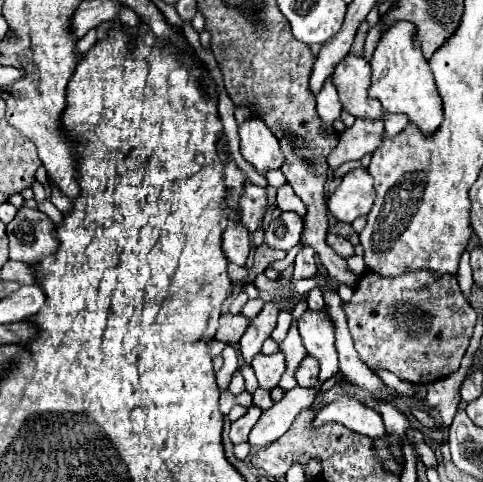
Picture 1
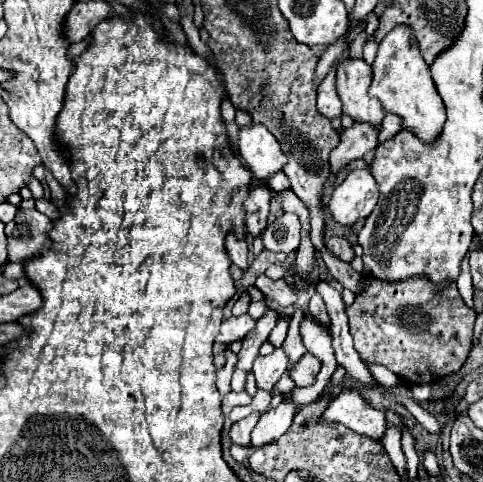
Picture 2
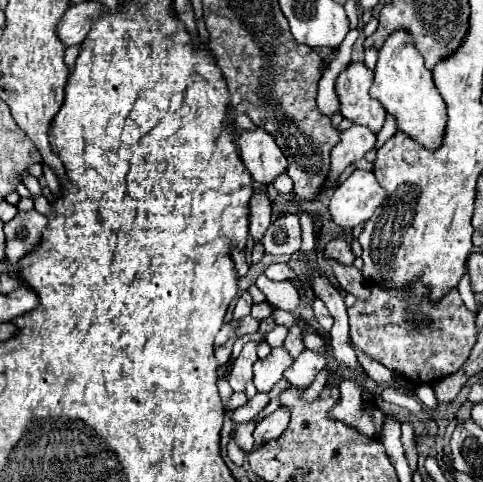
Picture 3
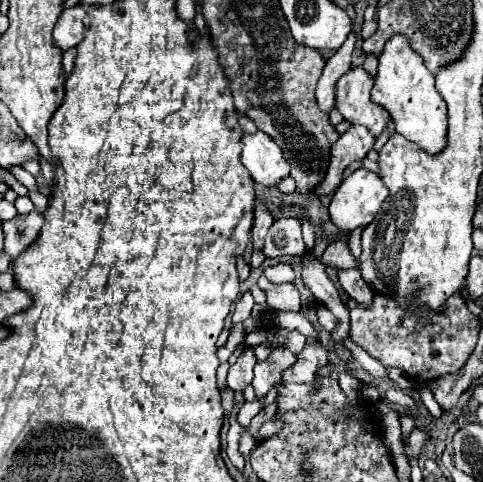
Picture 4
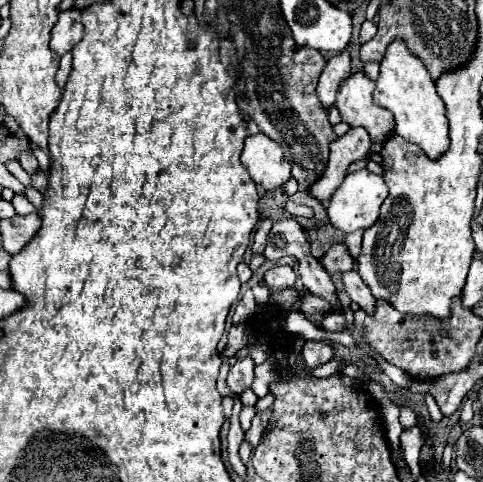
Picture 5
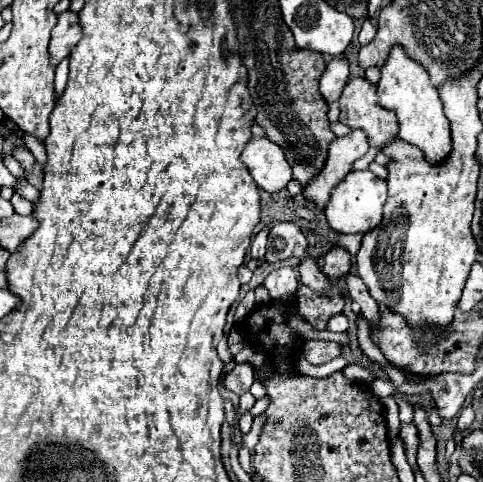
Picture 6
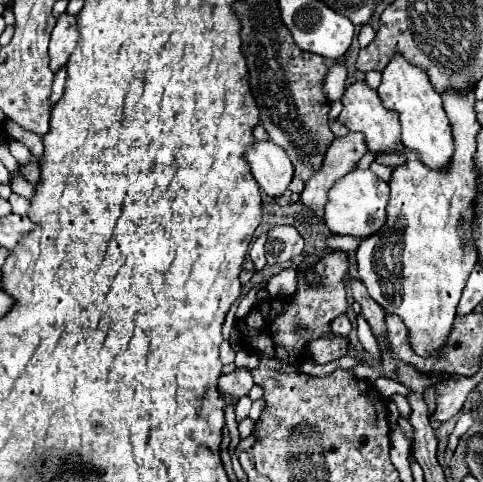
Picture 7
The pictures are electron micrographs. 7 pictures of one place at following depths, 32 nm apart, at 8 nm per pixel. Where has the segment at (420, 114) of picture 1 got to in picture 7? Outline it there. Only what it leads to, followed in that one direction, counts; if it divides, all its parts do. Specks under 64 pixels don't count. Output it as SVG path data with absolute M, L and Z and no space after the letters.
M396 52L382 70L378 96L384 108L398 114L398 120L402 124L402 142L420 152L420 160L424 160L430 168L444 168L444 164L448 164L448 160L452 158L452 132L440 104L440 94L430 84L428 74Z

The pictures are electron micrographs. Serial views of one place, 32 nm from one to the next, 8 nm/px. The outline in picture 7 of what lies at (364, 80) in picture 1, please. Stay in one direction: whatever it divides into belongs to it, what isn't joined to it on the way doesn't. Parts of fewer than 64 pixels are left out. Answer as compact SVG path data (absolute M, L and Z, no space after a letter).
M362 80L352 82L344 90L342 106L344 108L342 108L340 116L338 116L338 122L342 122L344 126L348 126L354 132L364 132L366 144L368 144L370 150L374 150L374 152L386 152L386 150L392 150L400 142L400 122L398 122L396 112L386 110L380 104L380 98L378 98L376 90L372 90L366 82L362 82Z

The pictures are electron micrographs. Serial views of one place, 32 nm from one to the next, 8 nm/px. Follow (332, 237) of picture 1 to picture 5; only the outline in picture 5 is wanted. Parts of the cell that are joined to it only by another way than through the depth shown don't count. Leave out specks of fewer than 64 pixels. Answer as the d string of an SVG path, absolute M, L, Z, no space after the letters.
M342 242L330 246L320 262L328 272L346 272L346 270L352 270L354 266L354 258L350 256L348 248Z

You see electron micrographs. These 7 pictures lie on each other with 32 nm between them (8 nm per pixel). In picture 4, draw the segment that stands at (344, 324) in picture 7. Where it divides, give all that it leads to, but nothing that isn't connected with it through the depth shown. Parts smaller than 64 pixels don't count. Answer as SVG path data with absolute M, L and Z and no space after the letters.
M316 302L316 316L318 316L320 326L322 326L326 332L332 332L332 330L334 330L334 326L336 326L334 314L332 314L324 304L320 304L320 302Z

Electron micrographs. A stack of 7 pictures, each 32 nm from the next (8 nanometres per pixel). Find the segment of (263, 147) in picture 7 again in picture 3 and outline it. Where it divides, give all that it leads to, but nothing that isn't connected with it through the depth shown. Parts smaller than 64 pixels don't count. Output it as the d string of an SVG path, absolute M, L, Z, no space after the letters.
M260 126L242 130L238 138L240 158L258 184L272 184L278 174L286 172L286 160L276 140Z

